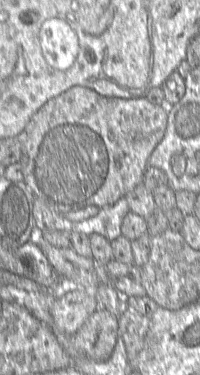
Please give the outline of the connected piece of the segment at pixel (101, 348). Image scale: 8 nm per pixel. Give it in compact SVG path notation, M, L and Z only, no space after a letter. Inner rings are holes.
M98 308L73 334L73 344L88 359L108 359L117 341L118 318L104 308Z

